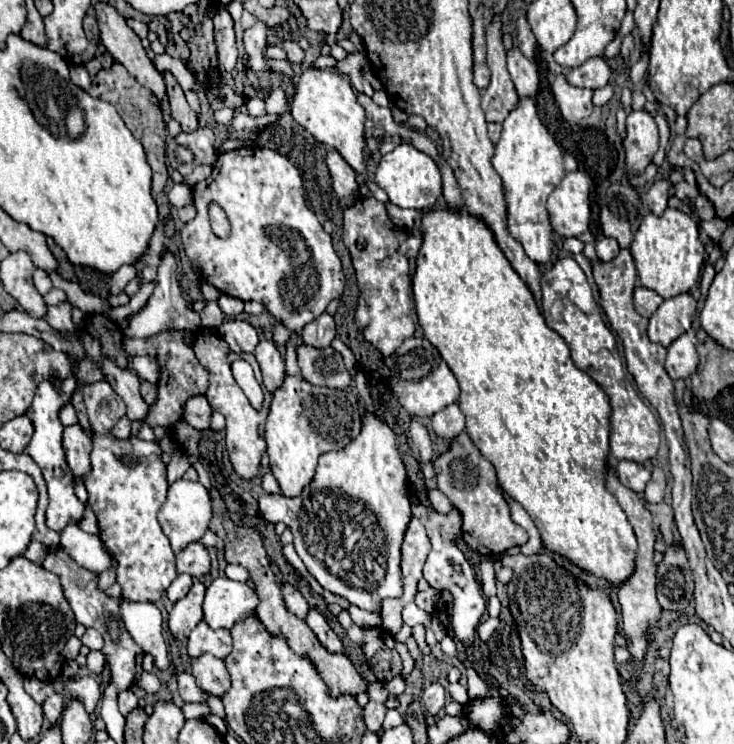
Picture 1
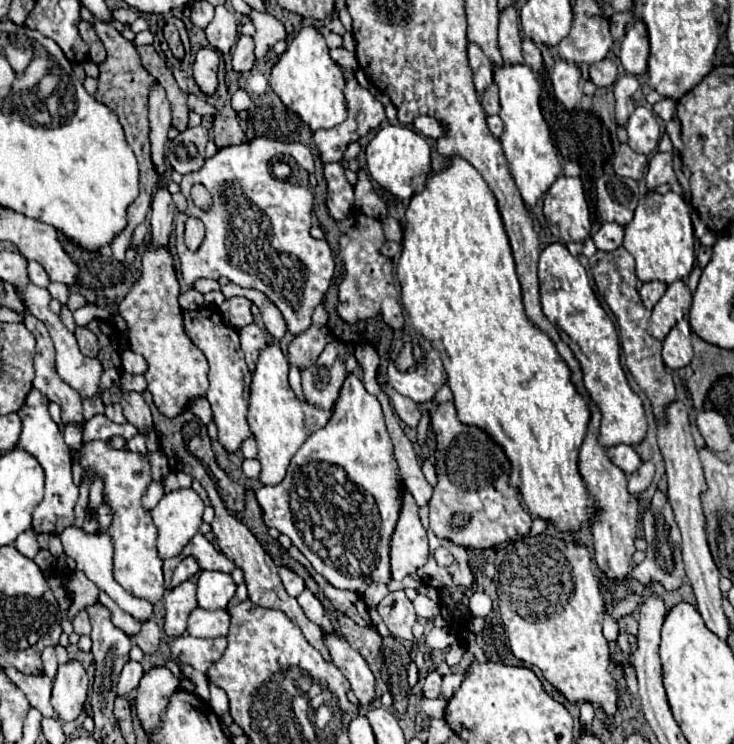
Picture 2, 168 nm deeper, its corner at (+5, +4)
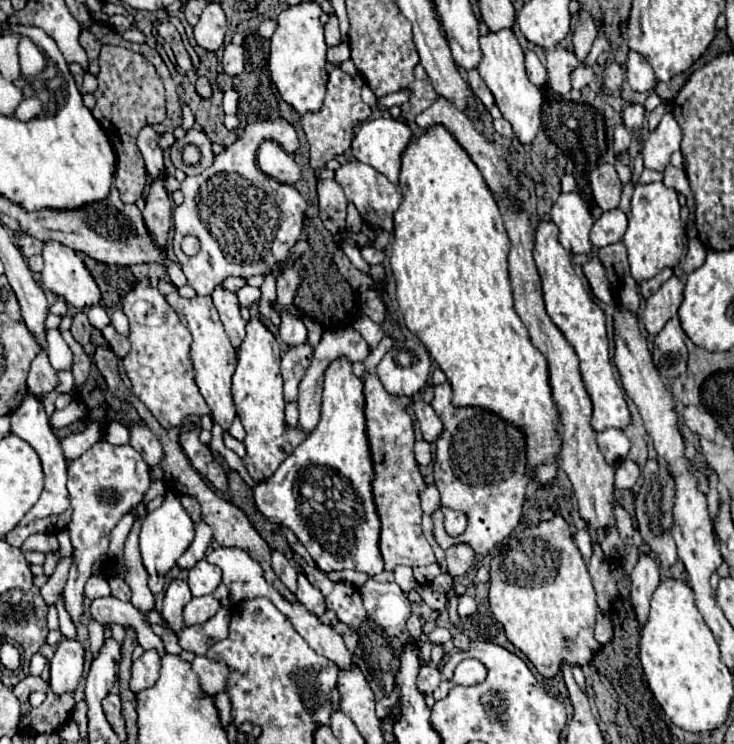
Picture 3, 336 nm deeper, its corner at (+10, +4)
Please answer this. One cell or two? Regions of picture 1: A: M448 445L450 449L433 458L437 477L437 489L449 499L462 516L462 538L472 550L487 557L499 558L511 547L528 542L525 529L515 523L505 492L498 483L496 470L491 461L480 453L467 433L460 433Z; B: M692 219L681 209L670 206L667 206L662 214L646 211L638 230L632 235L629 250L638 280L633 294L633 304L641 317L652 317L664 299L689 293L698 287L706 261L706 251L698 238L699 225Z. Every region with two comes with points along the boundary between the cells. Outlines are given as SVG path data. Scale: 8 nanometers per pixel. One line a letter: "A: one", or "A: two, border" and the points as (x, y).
A: one
B: two, border (638, 285), (651, 288), (664, 298)

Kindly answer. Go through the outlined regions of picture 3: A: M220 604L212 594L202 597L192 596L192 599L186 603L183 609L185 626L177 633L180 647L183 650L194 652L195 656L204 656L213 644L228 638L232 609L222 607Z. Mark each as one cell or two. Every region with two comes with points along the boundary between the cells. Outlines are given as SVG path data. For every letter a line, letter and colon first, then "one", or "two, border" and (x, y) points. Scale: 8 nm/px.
A: two, border (221, 606), (202, 623), (185, 626)

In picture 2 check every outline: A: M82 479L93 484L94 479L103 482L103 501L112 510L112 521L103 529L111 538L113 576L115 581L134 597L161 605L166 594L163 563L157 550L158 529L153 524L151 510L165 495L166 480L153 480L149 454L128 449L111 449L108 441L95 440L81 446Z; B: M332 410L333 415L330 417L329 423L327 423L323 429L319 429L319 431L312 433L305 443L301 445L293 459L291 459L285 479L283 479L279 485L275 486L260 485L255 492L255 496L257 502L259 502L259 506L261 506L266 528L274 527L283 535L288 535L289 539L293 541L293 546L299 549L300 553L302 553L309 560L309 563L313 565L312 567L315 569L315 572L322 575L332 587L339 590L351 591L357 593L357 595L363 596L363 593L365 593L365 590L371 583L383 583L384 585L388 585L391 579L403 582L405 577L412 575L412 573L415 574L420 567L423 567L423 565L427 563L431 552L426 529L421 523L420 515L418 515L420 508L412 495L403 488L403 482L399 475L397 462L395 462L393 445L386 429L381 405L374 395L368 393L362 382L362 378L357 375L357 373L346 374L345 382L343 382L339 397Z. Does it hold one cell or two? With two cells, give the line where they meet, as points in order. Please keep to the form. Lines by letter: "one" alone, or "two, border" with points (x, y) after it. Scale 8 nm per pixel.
A: two, border (153, 480), (142, 497), (142, 504), (149, 509)
B: two, border (405, 491), (402, 494), (398, 518), (390, 541), (389, 561), (390, 576), (392, 578)

